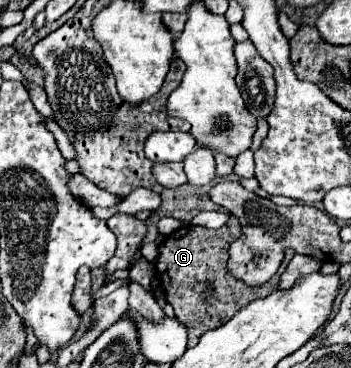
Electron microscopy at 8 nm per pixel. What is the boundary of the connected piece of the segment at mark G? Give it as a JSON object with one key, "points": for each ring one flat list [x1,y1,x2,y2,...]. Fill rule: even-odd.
{"points":[[230,216,226,226,218,228,218,230,208,230,208,228,190,226,190,224,180,226,176,232,166,236,166,240,158,248,160,258,154,264,156,278,166,292,166,300,174,306,176,318,188,328,188,346,196,346,196,342,200,340,200,336,206,330,214,330,214,328,222,326,232,314,236,314,248,302,274,292,274,288,280,280,280,274,274,274,270,278,270,282,252,288,252,286,242,284,238,278,234,278,228,272,228,268,226,268,228,248,238,236,240,236,240,222,238,222,238,218],[206,282,212,282,212,286,214,286,212,298,202,298,202,294,208,286]]}

